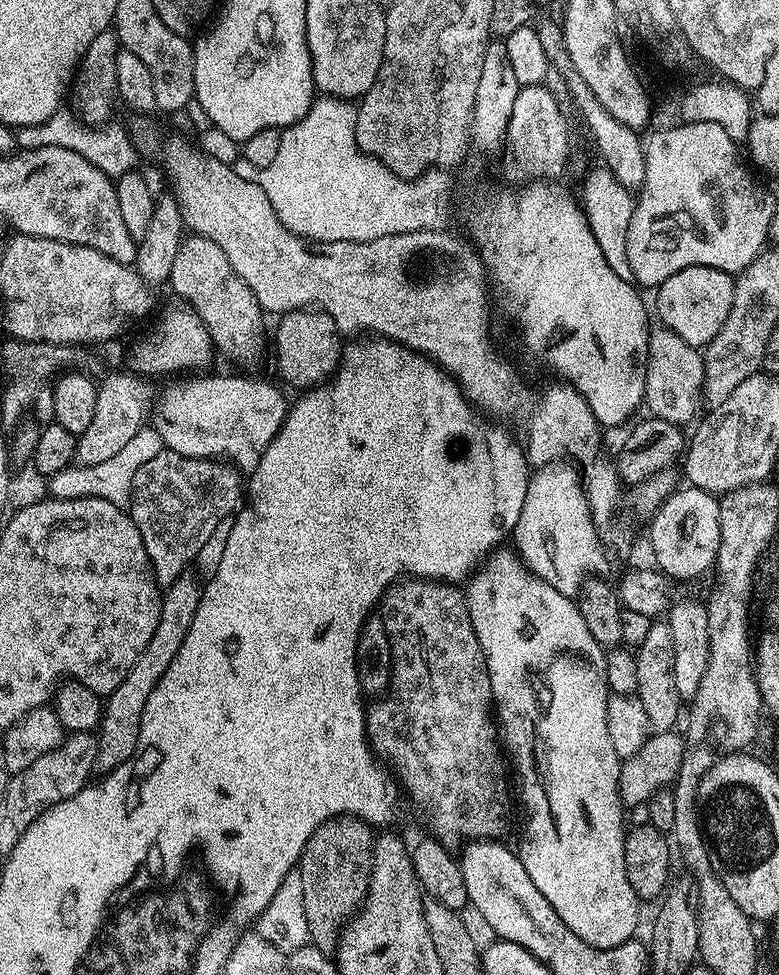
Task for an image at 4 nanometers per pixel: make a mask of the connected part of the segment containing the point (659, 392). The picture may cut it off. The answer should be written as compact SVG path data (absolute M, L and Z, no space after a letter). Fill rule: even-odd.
M653 327L648 337L648 365L644 391L644 404L649 408L649 413L666 422L674 422L681 426L688 426L688 423L691 425L697 419L696 411L702 408L703 391L704 361L701 349L682 342L682 338L678 338L666 327Z

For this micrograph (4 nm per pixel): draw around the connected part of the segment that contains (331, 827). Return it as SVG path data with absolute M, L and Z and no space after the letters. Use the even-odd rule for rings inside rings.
M337 816L328 820L306 842L300 855L298 871L302 878L302 895L306 909L306 926L310 926L311 947L325 954L336 951L340 929L361 911L372 877L374 832L354 816Z

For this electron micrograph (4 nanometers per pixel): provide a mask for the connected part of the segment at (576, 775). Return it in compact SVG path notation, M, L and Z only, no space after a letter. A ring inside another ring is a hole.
M508 546L495 549L472 573L466 584L464 603L468 605L474 634L482 646L482 654L490 678L494 716L499 724L498 736L511 767L513 764L517 774L520 775L520 796L524 799L525 810L528 811L528 821L524 824L524 841L521 842L520 848L518 847L518 855L522 866L526 868L526 874L530 876L530 882L538 886L542 898L550 902L558 918L562 918L562 922L566 922L566 926L570 926L570 930L574 930L574 934L578 934L582 942L595 948L613 948L633 939L637 935L636 923L640 920L642 901L634 894L634 886L630 886L630 878L626 878L626 854L624 853L626 805L620 801L618 786L622 761L618 754L614 754L614 745L610 742L610 729L606 726L606 706L610 689L606 678L605 649L601 648L598 642L594 642L594 637L591 636L590 629L587 628L580 613L579 603L573 597L558 594L554 586L542 582L542 578L538 578L524 565L520 553Z

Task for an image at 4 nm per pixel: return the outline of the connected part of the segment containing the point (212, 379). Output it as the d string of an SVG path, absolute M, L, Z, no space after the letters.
M200 374L197 380L184 380L181 384L172 384L164 392L164 397L159 397L158 403L154 408L154 427L156 433L162 438L165 449L170 452L177 452L186 458L198 458L199 460L216 460L227 462L235 466L241 473L251 474L256 471L258 462L262 458L262 454L270 446L270 442L278 434L278 430L282 426L282 422L288 416L290 407L289 401L284 401L284 396L272 384L267 384L264 380L247 380L244 376L204 376L208 374Z

